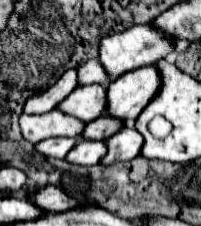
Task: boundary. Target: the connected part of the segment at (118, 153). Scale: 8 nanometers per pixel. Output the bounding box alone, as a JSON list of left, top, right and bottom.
[101,125,143,165]

